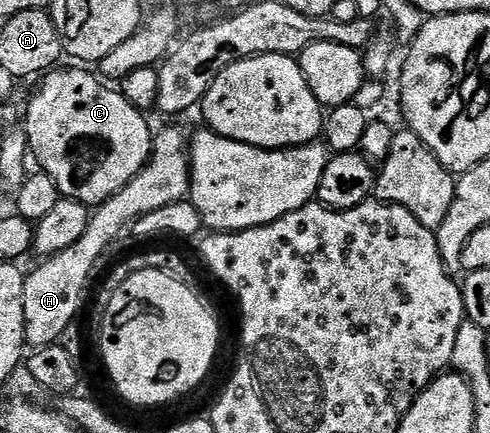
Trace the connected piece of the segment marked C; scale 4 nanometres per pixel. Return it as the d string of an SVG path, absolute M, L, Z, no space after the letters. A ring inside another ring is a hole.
M59 67L41 77L42 85L26 108L24 131L33 159L38 159L37 167L58 183L59 193L84 205L97 206L128 186L128 182L132 182L132 178L146 167L150 151L154 148L155 133L152 128L150 132L147 117L132 106L117 87L108 86L107 81L93 71L85 72L82 69L85 67L74 67L78 68ZM81 140L95 140L106 147L94 164L94 172L87 176L82 176L70 157L74 144Z

